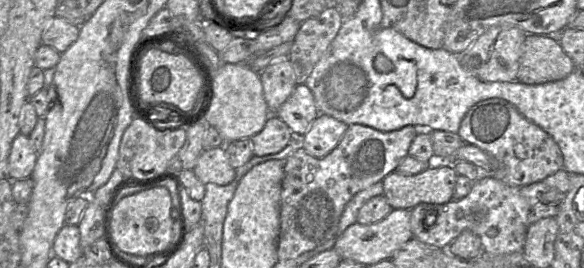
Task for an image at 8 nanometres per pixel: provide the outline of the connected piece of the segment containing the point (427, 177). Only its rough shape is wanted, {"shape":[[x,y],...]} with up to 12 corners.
{"shape":[[434,163],[416,175],[383,179],[393,209],[454,199],[453,164]]}

